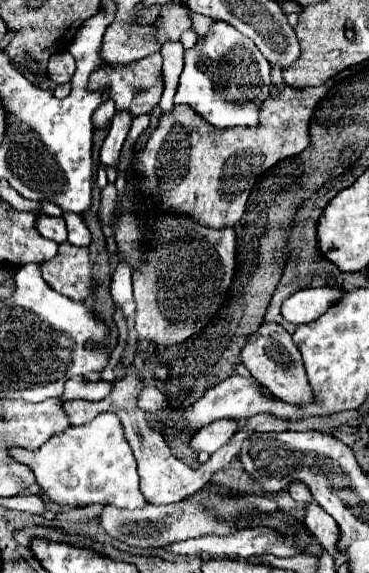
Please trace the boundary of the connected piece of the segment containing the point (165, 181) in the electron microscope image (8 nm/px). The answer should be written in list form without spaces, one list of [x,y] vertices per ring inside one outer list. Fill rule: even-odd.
[[[326,85],[320,87],[274,87],[266,101],[260,103],[260,123],[258,127],[230,127],[230,129],[218,129],[204,121],[202,115],[198,115],[188,105],[174,105],[170,113],[162,113],[158,119],[158,127],[150,135],[146,147],[138,151],[136,169],[142,175],[142,193],[150,195],[152,199],[158,199],[162,203],[162,209],[170,207],[172,211],[182,211],[186,215],[194,215],[200,223],[206,223],[208,227],[232,227],[240,221],[248,195],[256,183],[256,179],[268,171],[274,163],[280,159],[292,157],[302,153],[308,145],[308,121],[310,115],[326,93]]]

